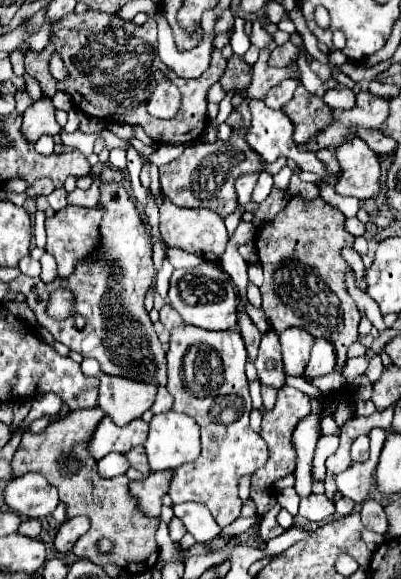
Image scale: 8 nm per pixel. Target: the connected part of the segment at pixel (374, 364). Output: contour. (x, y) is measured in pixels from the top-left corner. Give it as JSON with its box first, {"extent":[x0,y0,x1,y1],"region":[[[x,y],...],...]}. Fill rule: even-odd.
{"extent":[365,354,384,382],"region":[[[375,354],[369,362],[369,365],[365,371],[365,375],[369,377],[370,382],[376,382],[382,375],[384,366],[380,355]]]}

